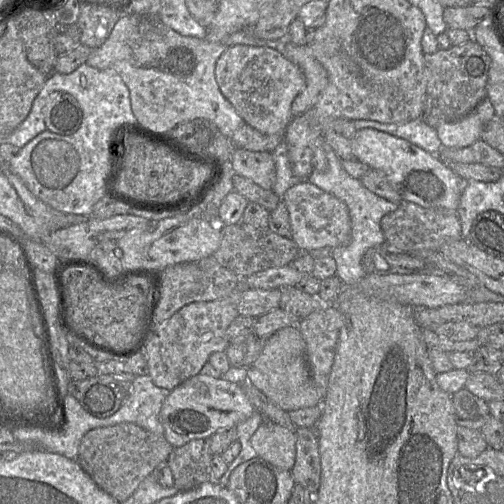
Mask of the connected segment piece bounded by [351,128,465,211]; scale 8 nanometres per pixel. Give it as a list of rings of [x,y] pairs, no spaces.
[[[371,128],[356,130],[351,146],[354,159],[382,171],[403,201],[423,208],[457,211],[465,181],[436,154],[407,140]]]

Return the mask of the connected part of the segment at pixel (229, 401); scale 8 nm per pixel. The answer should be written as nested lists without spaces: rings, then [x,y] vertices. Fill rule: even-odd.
[[[199,373],[171,391],[162,404],[160,422],[164,437],[175,448],[195,439],[211,437],[219,430],[236,427],[254,411],[240,384]]]

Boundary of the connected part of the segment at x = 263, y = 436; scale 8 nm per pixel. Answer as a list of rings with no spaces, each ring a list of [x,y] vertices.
[[[265,420],[250,442],[258,457],[282,470],[291,471],[293,468],[296,458],[294,430]]]

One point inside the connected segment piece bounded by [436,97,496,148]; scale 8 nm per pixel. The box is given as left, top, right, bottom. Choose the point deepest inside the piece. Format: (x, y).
(464, 132)

